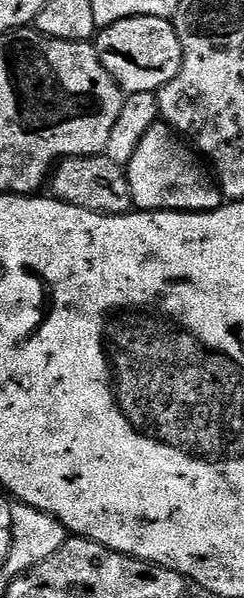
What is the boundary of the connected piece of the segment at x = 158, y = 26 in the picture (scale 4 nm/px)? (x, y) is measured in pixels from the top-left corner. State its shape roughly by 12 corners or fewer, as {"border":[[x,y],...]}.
{"border":[[130,17],[95,36],[125,93],[159,92],[182,69],[172,19]]}

